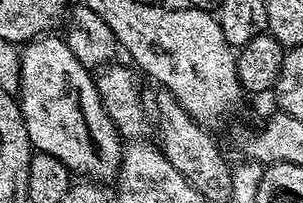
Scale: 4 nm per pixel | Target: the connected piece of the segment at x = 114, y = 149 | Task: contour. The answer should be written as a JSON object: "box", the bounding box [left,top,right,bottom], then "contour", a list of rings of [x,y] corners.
{"box":[19,36,123,184],"contour":[[[61,36],[34,38],[33,41],[24,43],[20,55],[19,101],[23,120],[27,124],[27,136],[34,151],[55,156],[55,160],[62,162],[74,175],[84,176],[98,184],[112,183],[120,171],[123,139],[99,100],[94,75],[86,66],[79,64],[79,60],[75,60],[75,52],[71,52],[71,48]]]}

